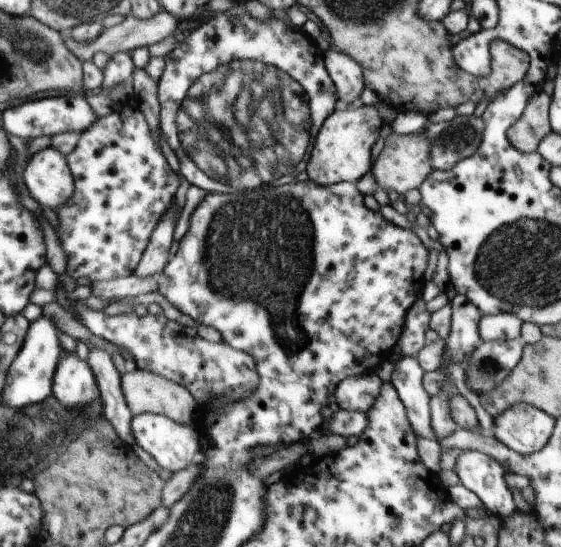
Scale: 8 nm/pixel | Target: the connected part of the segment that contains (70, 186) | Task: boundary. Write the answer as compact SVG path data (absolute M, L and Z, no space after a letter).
M53 146L37 151L28 160L23 180L32 198L54 212L65 207L75 192L68 155Z

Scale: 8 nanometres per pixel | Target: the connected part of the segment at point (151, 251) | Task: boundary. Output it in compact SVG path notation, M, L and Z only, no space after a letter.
M173 200L172 206L166 211L166 214L152 231L142 260L138 263L138 268L132 272L136 277L152 277L155 273L160 273L167 262L169 262L171 258L169 244L171 244L174 232L174 207Z

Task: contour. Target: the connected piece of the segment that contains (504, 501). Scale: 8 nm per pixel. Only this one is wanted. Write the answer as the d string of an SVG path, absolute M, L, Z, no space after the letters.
M461 451L453 470L459 483L479 498L489 514L501 519L516 510L503 477L506 470L490 456L477 451Z

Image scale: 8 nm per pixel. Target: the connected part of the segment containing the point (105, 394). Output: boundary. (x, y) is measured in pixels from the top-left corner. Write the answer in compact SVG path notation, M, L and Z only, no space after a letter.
M91 349L89 358L88 363L98 377L99 392L102 392L102 416L115 429L116 435L131 446L135 443L133 435L129 433L132 414L121 390L119 373L105 351Z

